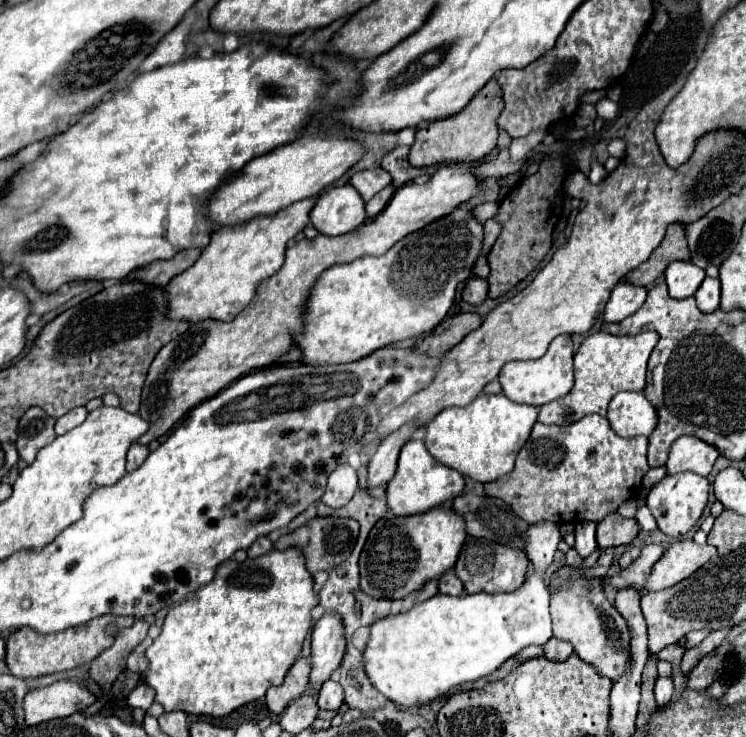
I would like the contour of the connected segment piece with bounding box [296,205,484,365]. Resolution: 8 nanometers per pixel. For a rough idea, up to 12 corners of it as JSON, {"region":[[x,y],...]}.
{"region":[[460,205],[324,271],[306,365],[432,331],[482,255]]}

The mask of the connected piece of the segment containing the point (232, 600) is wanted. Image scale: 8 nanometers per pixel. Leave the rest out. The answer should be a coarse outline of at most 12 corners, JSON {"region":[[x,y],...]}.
{"region":[[298,549],[222,563],[144,651],[166,711],[284,681],[318,605]]}

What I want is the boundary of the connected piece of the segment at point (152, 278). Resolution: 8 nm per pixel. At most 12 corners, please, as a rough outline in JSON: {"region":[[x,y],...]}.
{"region":[[184,249],[172,259],[136,271],[136,279],[154,285],[186,271],[202,249]]}

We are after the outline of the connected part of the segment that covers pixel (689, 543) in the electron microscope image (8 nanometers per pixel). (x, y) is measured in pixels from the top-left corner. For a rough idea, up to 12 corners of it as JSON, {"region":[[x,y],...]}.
{"region":[[692,539],[670,545],[648,591],[668,589],[698,571],[716,547]]}

